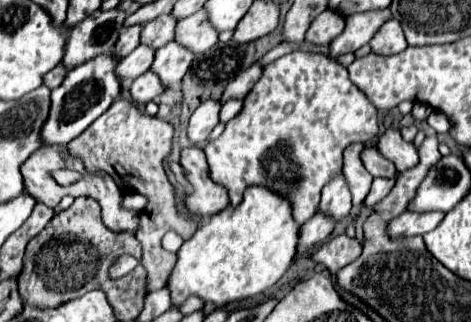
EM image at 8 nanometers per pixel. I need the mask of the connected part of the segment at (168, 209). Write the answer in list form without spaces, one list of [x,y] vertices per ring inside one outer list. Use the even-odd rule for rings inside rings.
[[[115,99],[111,109],[107,109],[87,133],[81,133],[67,145],[69,153],[83,159],[89,173],[93,171],[105,171],[109,173],[119,187],[125,187],[129,191],[141,193],[149,199],[147,207],[141,211],[141,227],[137,231],[137,239],[143,245],[143,267],[147,269],[149,279],[149,291],[161,289],[167,283],[167,277],[171,275],[171,269],[175,267],[177,255],[169,253],[161,247],[161,237],[167,231],[177,231],[183,239],[193,237],[193,233],[199,229],[199,223],[185,217],[177,209],[175,201],[175,189],[167,179],[165,163],[173,149],[173,125],[155,117],[145,115],[139,107],[135,107],[127,99]]]

